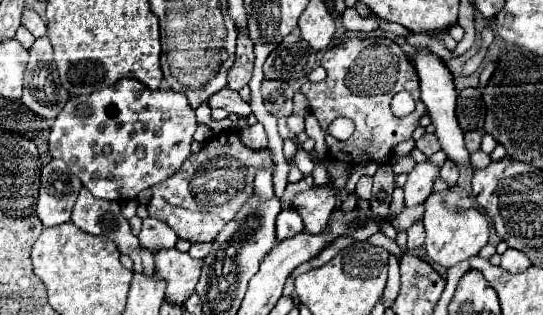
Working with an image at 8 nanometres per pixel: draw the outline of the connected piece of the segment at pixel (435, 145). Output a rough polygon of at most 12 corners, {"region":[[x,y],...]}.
{"region":[[425,133],[417,141],[421,149],[427,157],[437,153],[439,139],[433,133]]}

